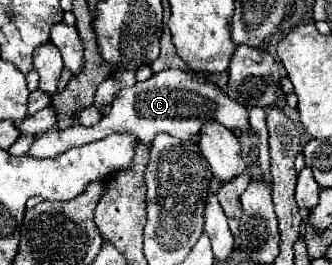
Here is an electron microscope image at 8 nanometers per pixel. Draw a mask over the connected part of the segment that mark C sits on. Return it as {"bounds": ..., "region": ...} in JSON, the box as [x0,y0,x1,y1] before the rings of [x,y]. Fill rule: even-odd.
{"bounds":[28,70,250,158],"region":[[[162,70],[158,74],[152,74],[144,82],[136,82],[134,86],[122,90],[116,100],[112,102],[112,110],[96,124],[96,126],[70,126],[66,130],[48,130],[40,136],[36,136],[34,144],[28,150],[28,156],[32,158],[54,158],[68,148],[84,146],[94,140],[106,138],[114,132],[128,132],[134,134],[142,144],[150,144],[156,134],[166,132],[178,140],[192,140],[200,134],[202,124],[216,120],[218,124],[226,126],[232,132],[250,132],[250,120],[248,120],[248,108],[228,98],[216,84],[212,84],[206,78],[200,78],[194,72],[182,72],[182,70]]]}

